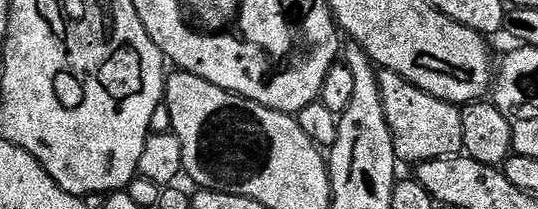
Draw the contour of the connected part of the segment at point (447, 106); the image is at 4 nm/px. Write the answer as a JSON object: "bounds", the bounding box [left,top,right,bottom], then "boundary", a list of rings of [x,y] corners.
{"bounds":[378,69,463,164],"boundary":[[[380,69],[378,75],[385,120],[393,136],[395,157],[400,163],[418,164],[449,158],[463,150],[463,115],[458,105],[429,96],[429,92],[409,84],[392,70]]]}

